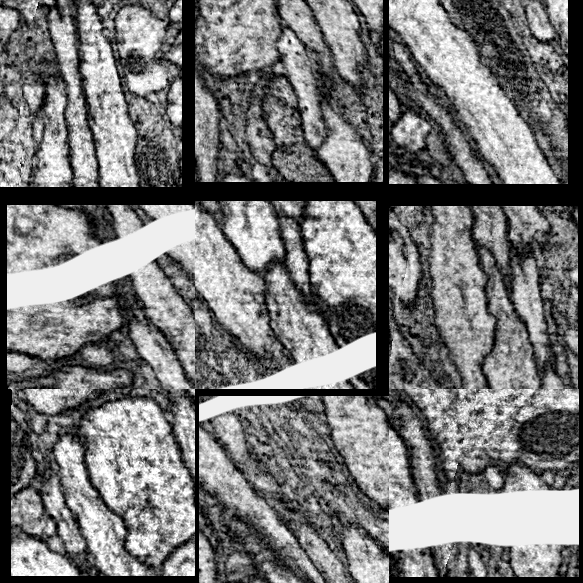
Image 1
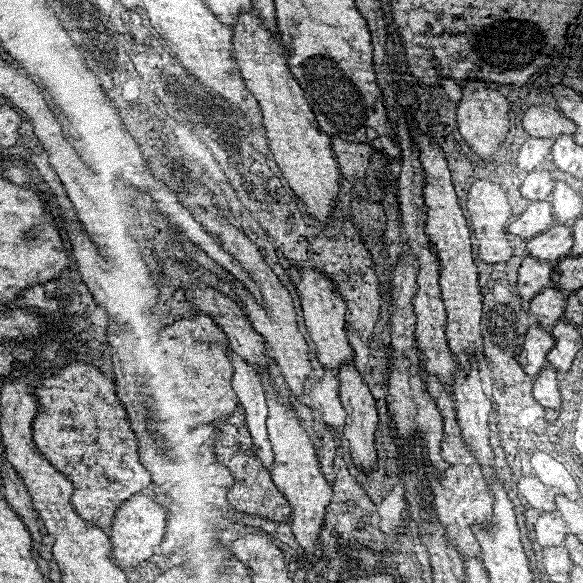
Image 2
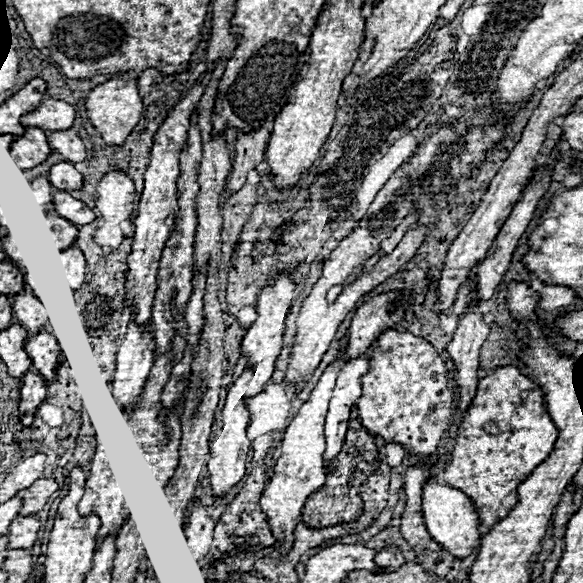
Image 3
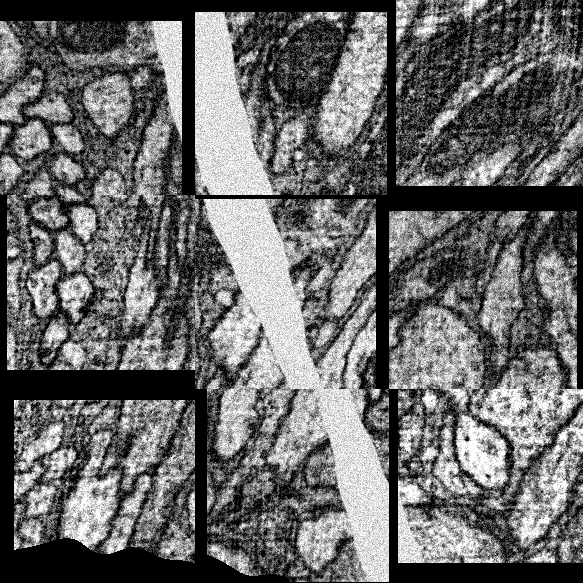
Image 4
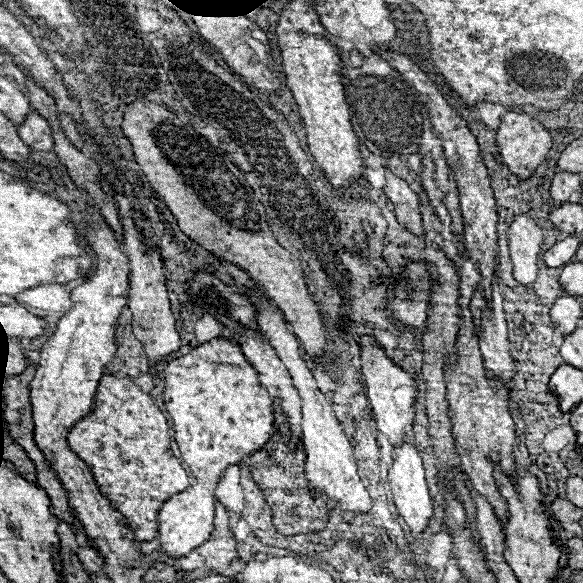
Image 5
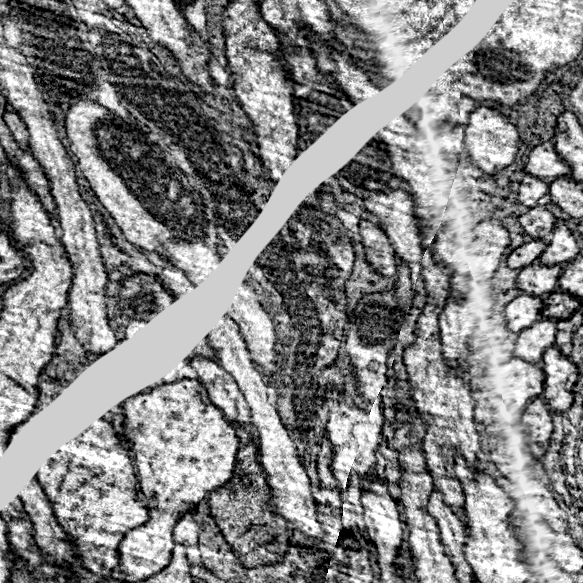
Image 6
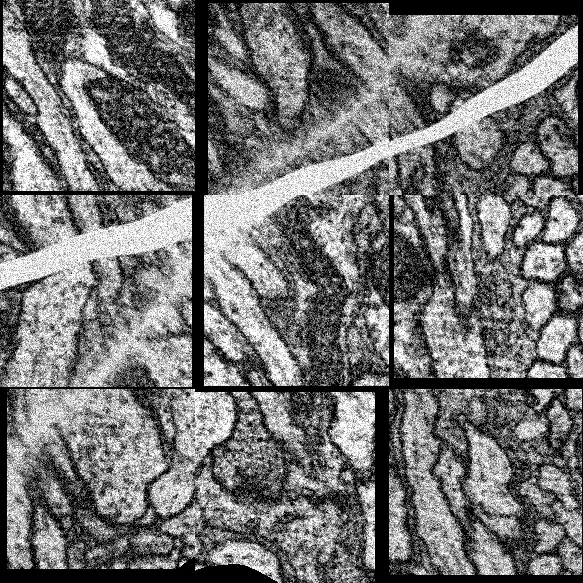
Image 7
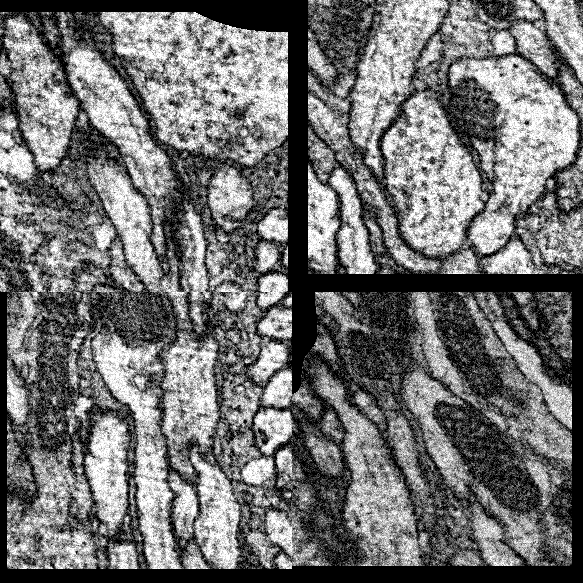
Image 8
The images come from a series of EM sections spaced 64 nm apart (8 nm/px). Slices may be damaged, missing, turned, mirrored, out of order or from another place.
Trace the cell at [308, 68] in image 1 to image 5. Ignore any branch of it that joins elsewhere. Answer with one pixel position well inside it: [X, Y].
[272, 374]

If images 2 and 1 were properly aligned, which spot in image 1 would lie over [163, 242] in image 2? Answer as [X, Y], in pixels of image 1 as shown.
[215, 507]

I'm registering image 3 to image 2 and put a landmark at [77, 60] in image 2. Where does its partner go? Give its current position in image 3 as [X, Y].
[497, 78]

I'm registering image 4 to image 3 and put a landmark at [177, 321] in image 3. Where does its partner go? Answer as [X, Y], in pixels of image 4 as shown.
[175, 280]

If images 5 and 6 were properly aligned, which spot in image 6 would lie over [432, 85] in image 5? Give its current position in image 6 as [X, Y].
[406, 126]

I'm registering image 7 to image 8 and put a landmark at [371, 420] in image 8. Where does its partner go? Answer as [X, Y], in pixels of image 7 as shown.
[23, 103]

